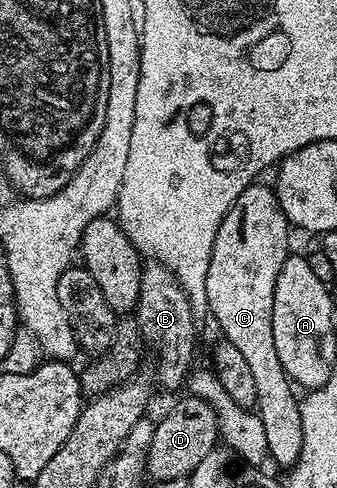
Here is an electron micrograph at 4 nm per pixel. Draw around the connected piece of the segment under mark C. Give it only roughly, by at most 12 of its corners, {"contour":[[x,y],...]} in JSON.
{"contour":[[249,183],[218,226],[206,298],[243,355],[271,463],[302,450],[274,350],[290,254],[275,191]]}

